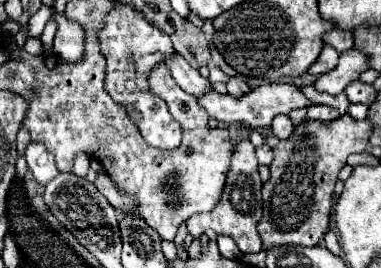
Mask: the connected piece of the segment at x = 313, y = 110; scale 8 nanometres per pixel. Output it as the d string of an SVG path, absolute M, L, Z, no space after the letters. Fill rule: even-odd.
M311 104L307 108L307 116L311 120L323 120L323 122L329 122L329 120L335 120L339 118L339 112L331 106L325 106L325 104Z

